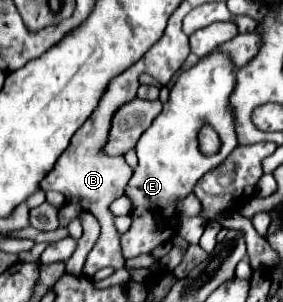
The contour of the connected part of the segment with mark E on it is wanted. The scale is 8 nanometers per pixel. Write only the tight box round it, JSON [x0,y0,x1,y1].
[121,50,237,258]

